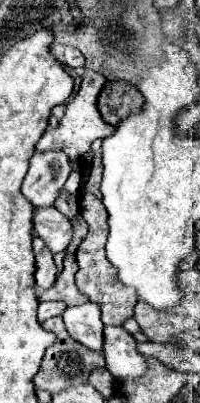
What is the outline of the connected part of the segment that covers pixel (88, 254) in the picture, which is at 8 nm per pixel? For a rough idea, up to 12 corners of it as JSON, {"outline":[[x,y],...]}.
{"outline":[[87,192],[89,234],[77,248],[77,286],[101,304],[103,324],[133,316],[137,292],[107,262],[107,210]]}

